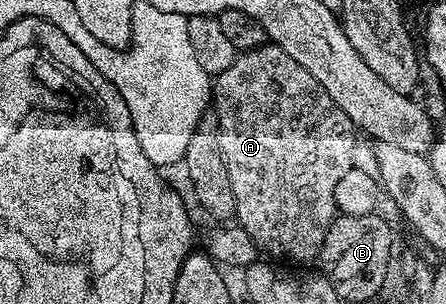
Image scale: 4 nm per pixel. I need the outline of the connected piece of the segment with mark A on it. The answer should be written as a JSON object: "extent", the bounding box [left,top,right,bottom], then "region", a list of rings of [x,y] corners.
{"extent":[213,44,357,264],"region":[[[264,44],[252,50],[236,53],[233,64],[229,64],[229,68],[225,68],[225,72],[214,75],[213,109],[219,121],[221,152],[225,164],[229,168],[229,184],[233,184],[235,218],[238,225],[243,226],[245,232],[249,232],[249,236],[262,253],[264,250],[265,253],[272,254],[272,256],[267,255],[272,259],[288,258],[291,261],[288,263],[291,264],[307,264],[310,258],[311,261],[318,259],[319,249],[325,240],[325,232],[329,232],[329,224],[333,224],[333,220],[337,217],[335,205],[337,184],[341,184],[341,176],[345,176],[345,172],[349,172],[356,165],[355,137],[357,137],[357,131],[355,125],[349,120],[349,116],[345,116],[345,112],[341,112],[341,108],[337,108],[337,104],[333,104],[333,100],[329,100],[329,92],[325,92],[325,88],[321,88],[321,84],[317,84],[317,80],[313,80],[313,76],[309,76],[309,72],[305,72],[305,68],[301,68],[301,64],[297,64],[297,60],[293,60],[293,56],[289,56],[289,52],[285,52],[280,46],[274,44]]]}

